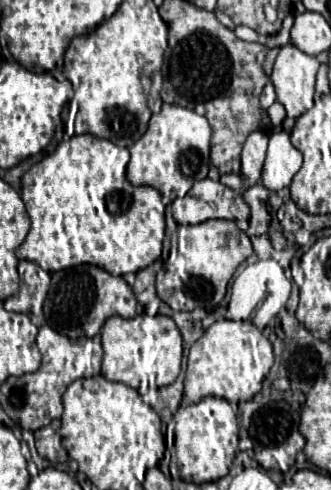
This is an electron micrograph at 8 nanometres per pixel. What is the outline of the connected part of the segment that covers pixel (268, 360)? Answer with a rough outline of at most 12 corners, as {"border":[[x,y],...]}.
{"border":[[216,321],[190,347],[184,395],[250,401],[272,343]]}

